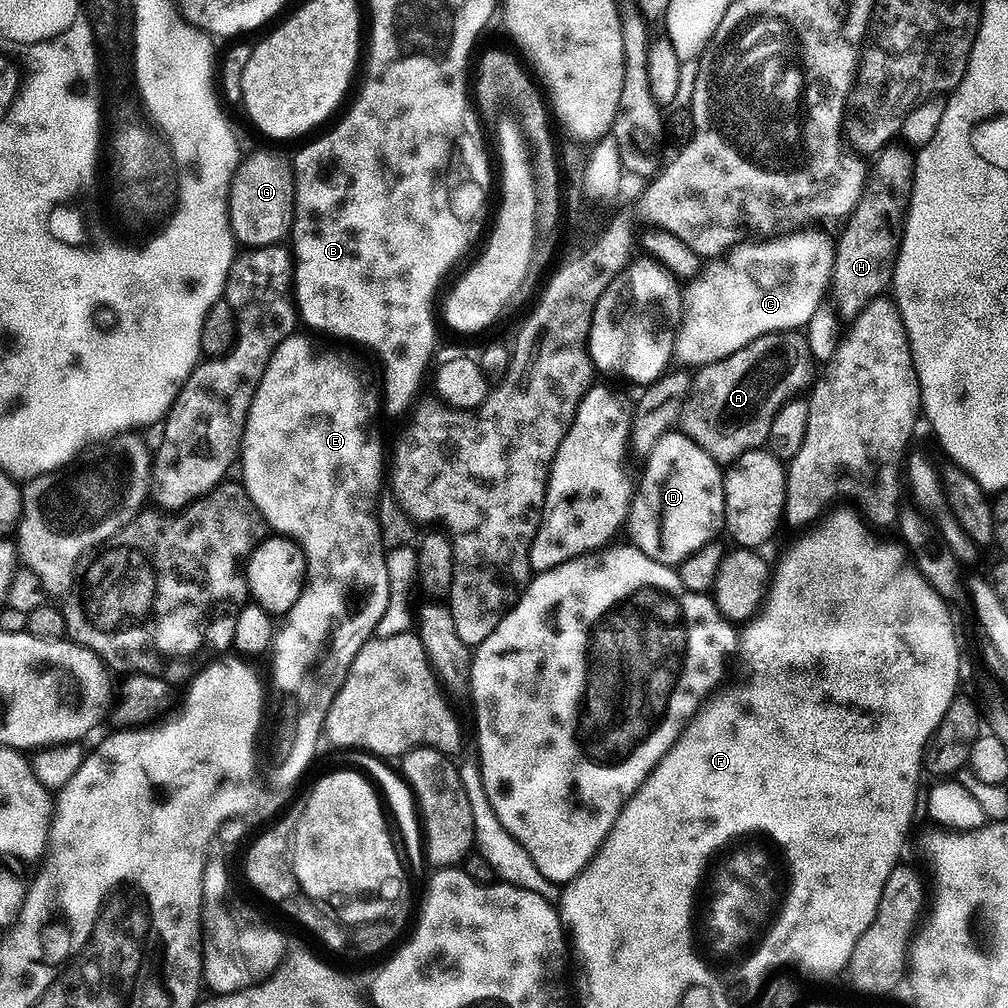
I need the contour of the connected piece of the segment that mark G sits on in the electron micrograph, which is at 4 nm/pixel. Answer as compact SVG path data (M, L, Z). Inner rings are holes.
M252 152L243 157L228 187L228 225L232 227L235 243L248 248L265 248L280 244L292 231L292 214L296 210L296 190L289 169L272 152Z

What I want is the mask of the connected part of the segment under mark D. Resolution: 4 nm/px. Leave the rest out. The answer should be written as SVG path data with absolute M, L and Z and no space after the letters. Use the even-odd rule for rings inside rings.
M670 430L662 438L658 438L658 442L649 452L646 453L646 468L644 470L644 478L639 479L636 495L633 497L633 506L629 509L628 531L632 534L631 543L638 550L642 550L642 554L646 554L650 558L654 558L654 562L662 562L669 566L679 566L687 556L694 554L694 550L698 550L702 546L706 546L712 540L717 539L724 528L724 472L721 465L716 463L714 458L710 458L710 454L706 454L706 450L702 450L702 446L698 446L689 436L684 435L683 431Z

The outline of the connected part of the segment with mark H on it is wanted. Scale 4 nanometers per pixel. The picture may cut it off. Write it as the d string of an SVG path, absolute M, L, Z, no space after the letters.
M882 174L877 178L875 175L874 180L880 183L876 196L867 197L852 212L843 225L840 240L835 241L830 304L836 316L844 322L854 321L869 302L889 291L892 271L896 268L896 254L900 251L900 236L904 233L909 193L898 191Z

